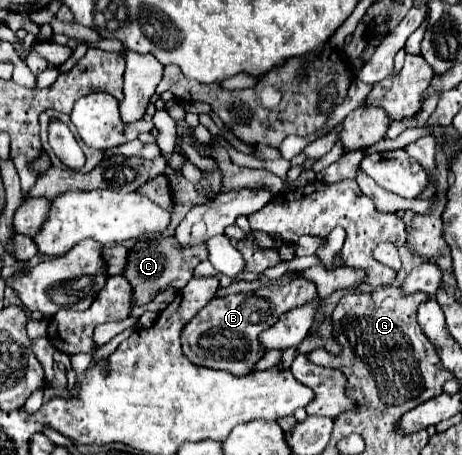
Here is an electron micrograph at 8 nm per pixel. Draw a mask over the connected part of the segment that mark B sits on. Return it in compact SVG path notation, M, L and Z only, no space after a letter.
M293 280L291 284L285 284L281 288L259 288L253 292L213 298L181 330L183 356L197 366L245 376L253 370L255 362L263 356L263 354L257 354L259 334L271 328L281 314L297 306L311 304L313 300L317 300L317 290L311 280Z

